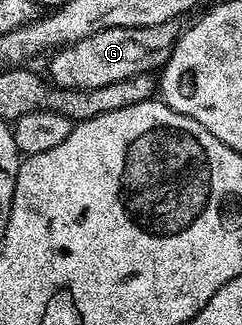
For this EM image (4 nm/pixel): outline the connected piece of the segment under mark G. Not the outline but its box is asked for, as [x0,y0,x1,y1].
[49,21,180,91]

